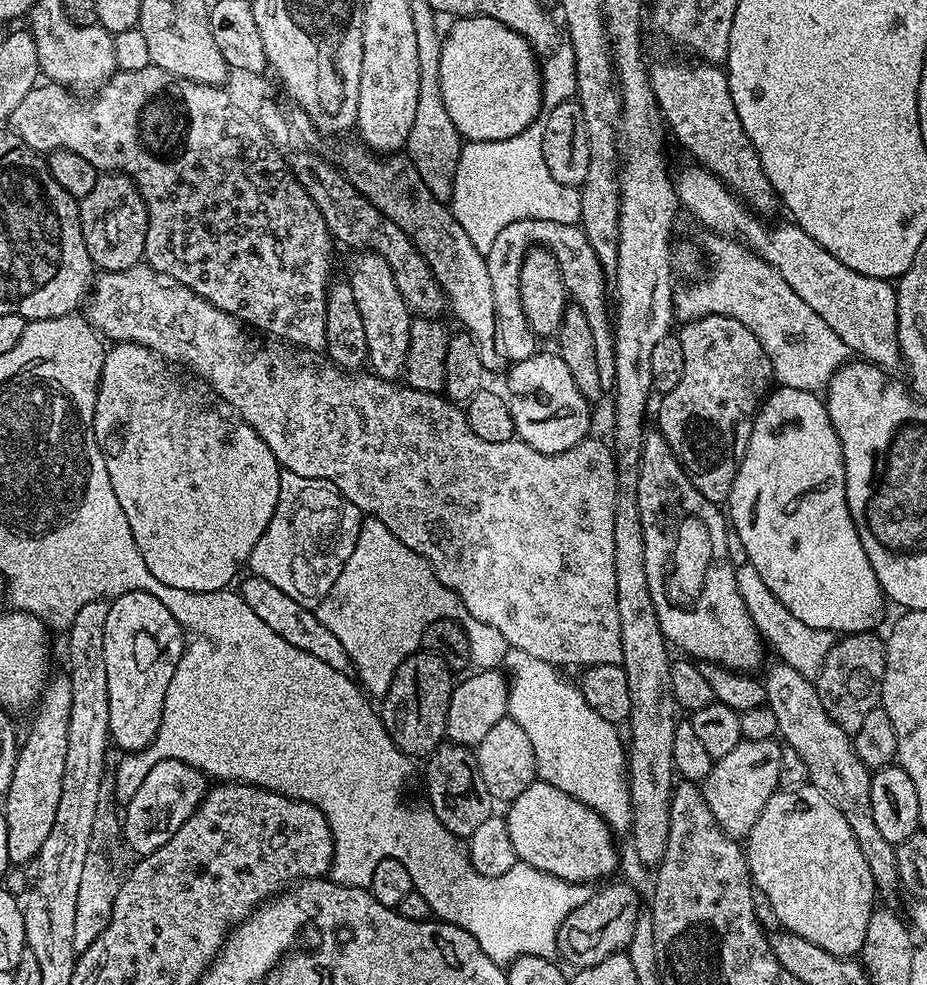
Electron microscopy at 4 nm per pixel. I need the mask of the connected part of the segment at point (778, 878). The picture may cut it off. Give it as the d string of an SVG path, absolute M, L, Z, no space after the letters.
M808 782L795 790L776 791L770 802L762 806L762 814L758 814L754 830L746 838L746 859L754 888L767 895L774 914L787 931L814 942L814 946L822 946L822 950L830 950L835 956L855 957L859 953L878 889L846 818L824 792Z

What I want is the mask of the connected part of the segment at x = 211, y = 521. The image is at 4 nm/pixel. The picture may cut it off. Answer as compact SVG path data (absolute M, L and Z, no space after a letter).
M116 344L107 349L94 406L94 434L106 462L106 474L110 474L110 486L114 486L114 494L122 506L122 514L126 514L126 522L130 522L134 542L142 554L142 562L146 562L146 567L150 569L150 574L154 574L158 582L166 582L166 586L178 590L218 592L227 589L231 585L228 583L241 575L240 567L243 569L247 565L249 554L254 550L258 538L262 538L278 506L282 469L270 446L262 442L260 435L206 381L195 374L177 370L141 344Z

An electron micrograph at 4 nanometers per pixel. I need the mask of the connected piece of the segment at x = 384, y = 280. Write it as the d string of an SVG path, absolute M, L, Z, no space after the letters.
M365 251L363 254L357 256L360 257L357 258L356 265L352 268L350 283L354 290L354 302L358 306L358 314L362 314L362 326L366 330L366 346L368 347L367 367L375 375L381 376L383 380L396 382L404 374L406 354L410 346L410 326L412 325L414 316L409 309L408 303L402 298L402 294L394 282L392 268L386 260L379 256L377 252Z

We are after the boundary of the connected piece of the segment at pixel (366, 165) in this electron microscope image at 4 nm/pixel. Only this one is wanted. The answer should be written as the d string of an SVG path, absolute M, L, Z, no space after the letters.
M363 143L348 144L340 152L338 167L340 173L345 176L353 186L360 191L360 195L374 205L385 220L392 220L400 229L408 235L410 242L422 254L422 258L430 266L438 286L444 291L444 298L450 312L460 319L459 327L472 335L472 340L478 346L478 358L482 358L482 366L485 373L507 373L510 361L506 358L506 352L501 348L501 339L498 338L498 326L496 325L496 307L494 306L494 289L490 287L490 270L486 270L486 256L470 242L470 234L458 226L451 207L445 201L439 200L422 182L422 174L414 166L414 162L404 154L380 155L370 148L364 147Z

